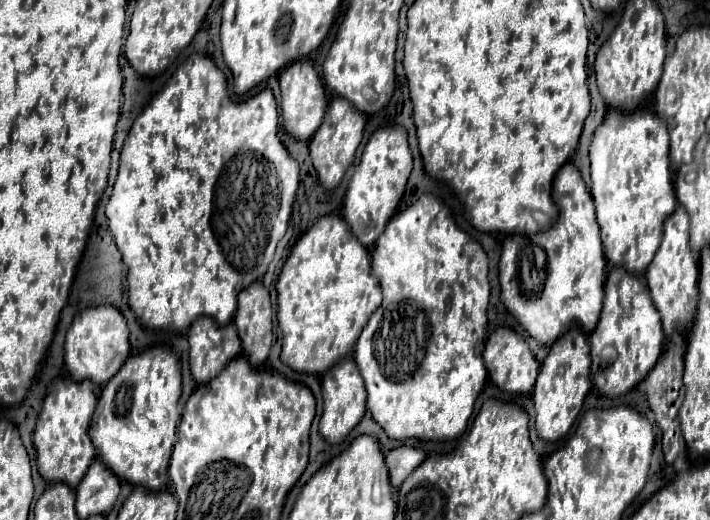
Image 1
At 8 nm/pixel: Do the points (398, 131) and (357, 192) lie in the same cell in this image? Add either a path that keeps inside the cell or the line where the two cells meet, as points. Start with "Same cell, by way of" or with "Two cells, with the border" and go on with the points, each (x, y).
Same cell, by way of (386, 133), (366, 166)

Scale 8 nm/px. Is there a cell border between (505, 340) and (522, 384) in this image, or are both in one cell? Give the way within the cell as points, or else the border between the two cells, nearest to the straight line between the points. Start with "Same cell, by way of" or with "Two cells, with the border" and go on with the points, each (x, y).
Same cell, by way of (512, 343), (515, 378)

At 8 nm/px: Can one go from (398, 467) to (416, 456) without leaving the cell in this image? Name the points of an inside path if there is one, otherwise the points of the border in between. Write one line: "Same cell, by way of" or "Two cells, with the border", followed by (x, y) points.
Same cell, by way of (406, 459)

